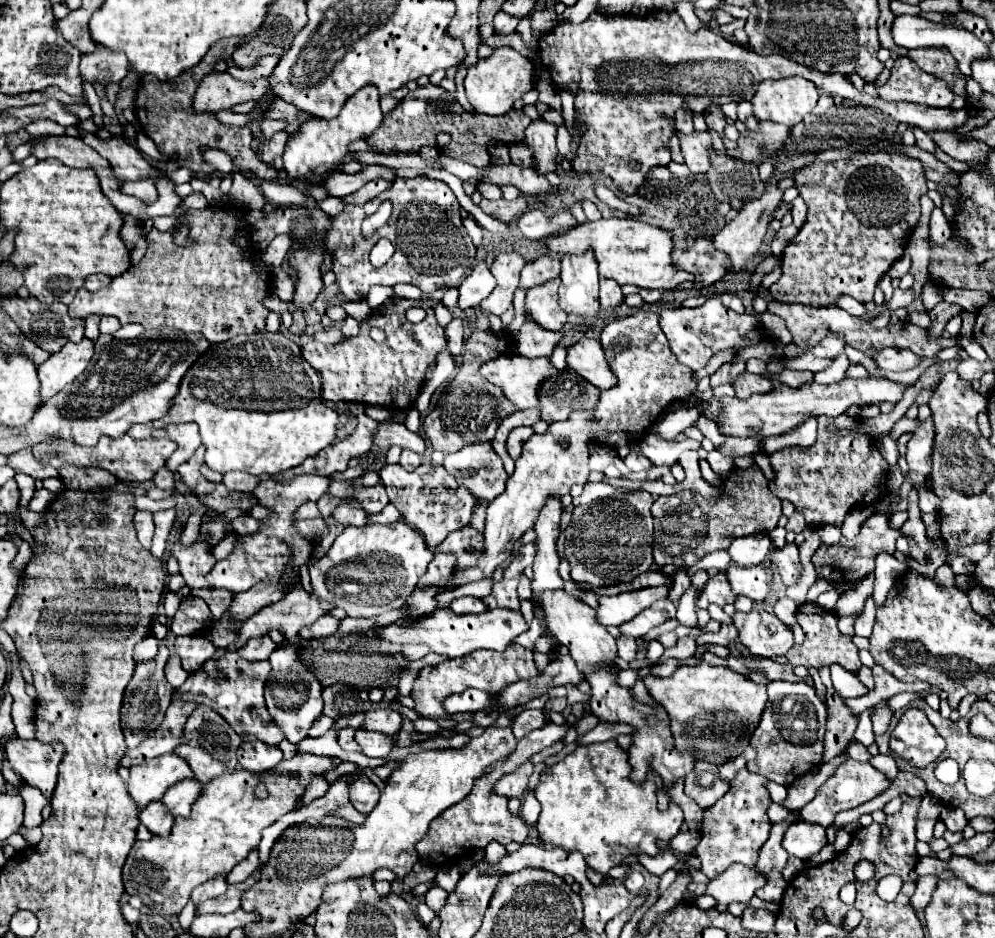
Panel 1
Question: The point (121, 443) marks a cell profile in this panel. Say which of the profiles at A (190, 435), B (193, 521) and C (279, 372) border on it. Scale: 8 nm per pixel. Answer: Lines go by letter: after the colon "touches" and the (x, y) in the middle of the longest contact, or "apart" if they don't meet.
A: touches (168, 439)
B: apart
C: touches (138, 438)

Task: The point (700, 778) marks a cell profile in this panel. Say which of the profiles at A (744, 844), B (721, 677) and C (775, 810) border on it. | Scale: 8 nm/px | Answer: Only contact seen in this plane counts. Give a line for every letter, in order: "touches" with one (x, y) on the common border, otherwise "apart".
A: touches (719, 799)
B: touches (708, 761)
C: apart

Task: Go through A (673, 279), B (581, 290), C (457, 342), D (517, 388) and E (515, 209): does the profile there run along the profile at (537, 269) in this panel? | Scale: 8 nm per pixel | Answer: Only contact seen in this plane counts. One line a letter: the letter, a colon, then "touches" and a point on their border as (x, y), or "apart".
A: touches (553, 254)
B: touches (560, 267)
C: apart
D: apart
E: apart

